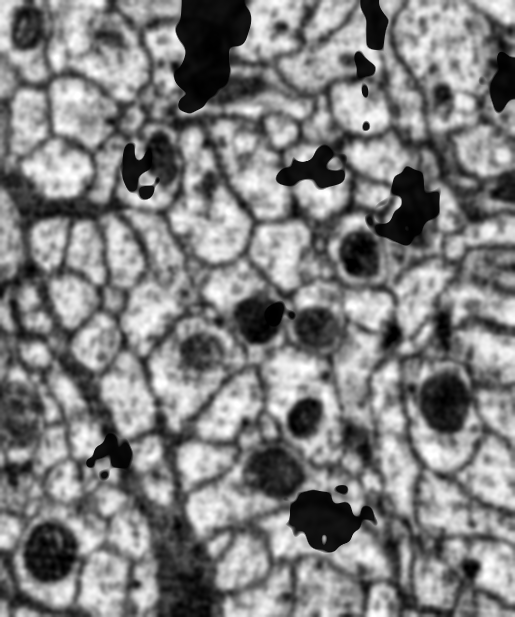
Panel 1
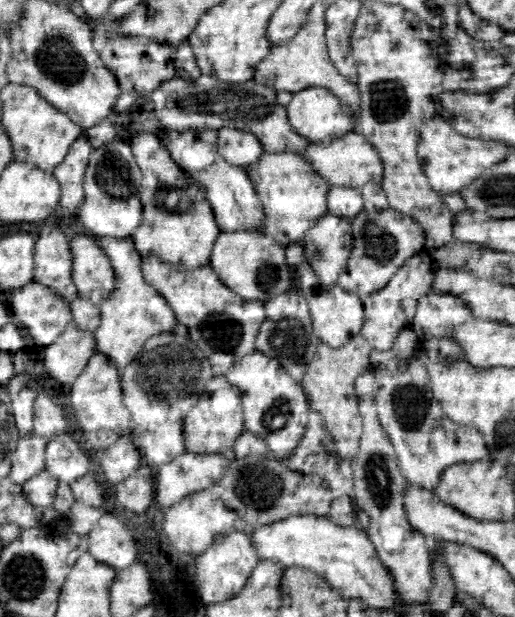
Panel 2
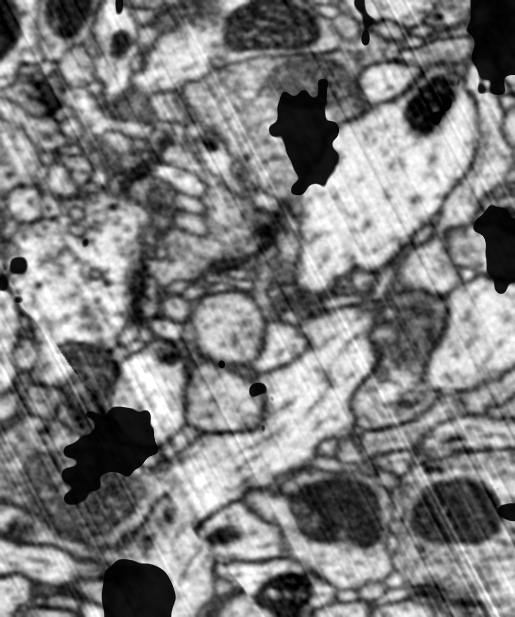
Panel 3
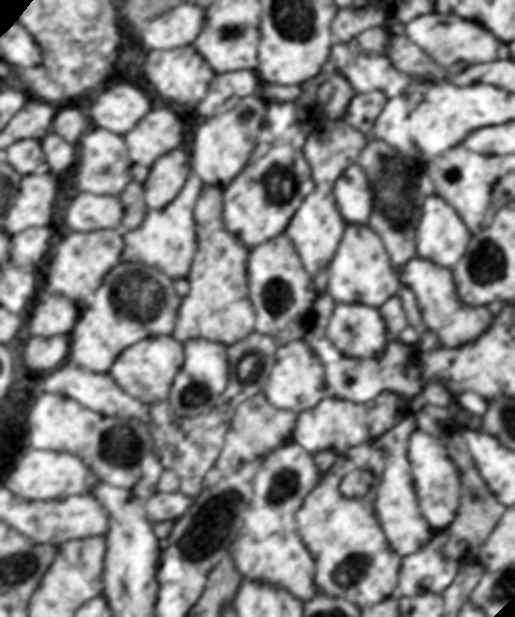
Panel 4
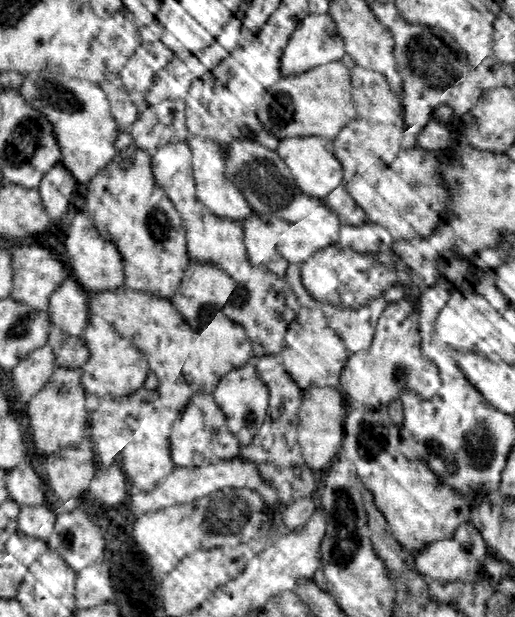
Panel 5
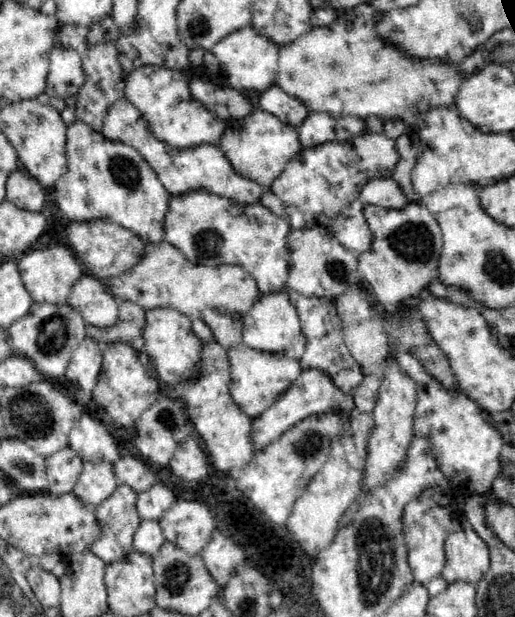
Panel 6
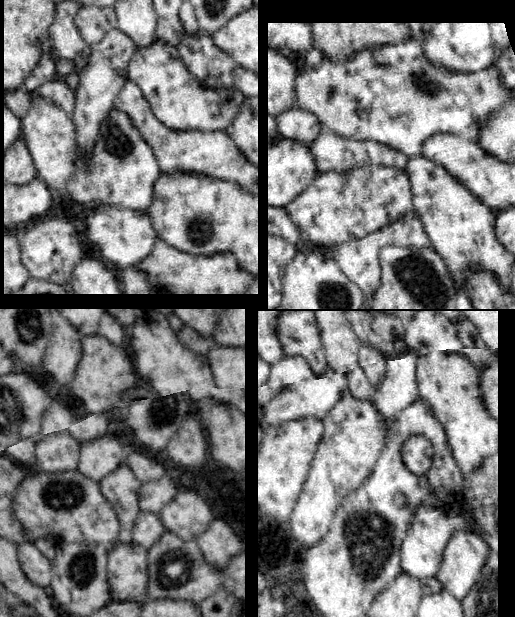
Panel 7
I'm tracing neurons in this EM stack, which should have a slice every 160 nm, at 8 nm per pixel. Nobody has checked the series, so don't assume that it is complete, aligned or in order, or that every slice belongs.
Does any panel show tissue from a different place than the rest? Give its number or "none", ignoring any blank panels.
3

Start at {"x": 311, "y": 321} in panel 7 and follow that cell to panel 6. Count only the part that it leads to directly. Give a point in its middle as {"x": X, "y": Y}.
{"x": 327, "y": 350}

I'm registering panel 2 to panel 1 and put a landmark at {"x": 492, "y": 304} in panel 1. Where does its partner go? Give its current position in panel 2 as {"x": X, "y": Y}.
{"x": 453, "y": 306}

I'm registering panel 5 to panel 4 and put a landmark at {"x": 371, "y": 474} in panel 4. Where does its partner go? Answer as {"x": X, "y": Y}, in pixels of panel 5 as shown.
{"x": 429, "y": 375}

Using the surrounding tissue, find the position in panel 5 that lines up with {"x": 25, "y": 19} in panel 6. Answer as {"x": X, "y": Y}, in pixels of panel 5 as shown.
{"x": 137, "y": 30}

